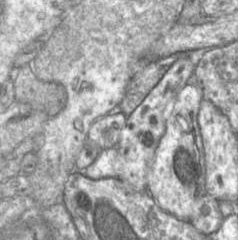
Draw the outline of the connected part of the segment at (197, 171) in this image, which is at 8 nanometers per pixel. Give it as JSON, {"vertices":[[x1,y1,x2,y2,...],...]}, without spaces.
{"vertices":[[187,84,180,91,146,177,147,191,157,205,183,221,190,221,196,202,208,195,205,191,204,150,197,119,202,99,202,89,197,84]]}

